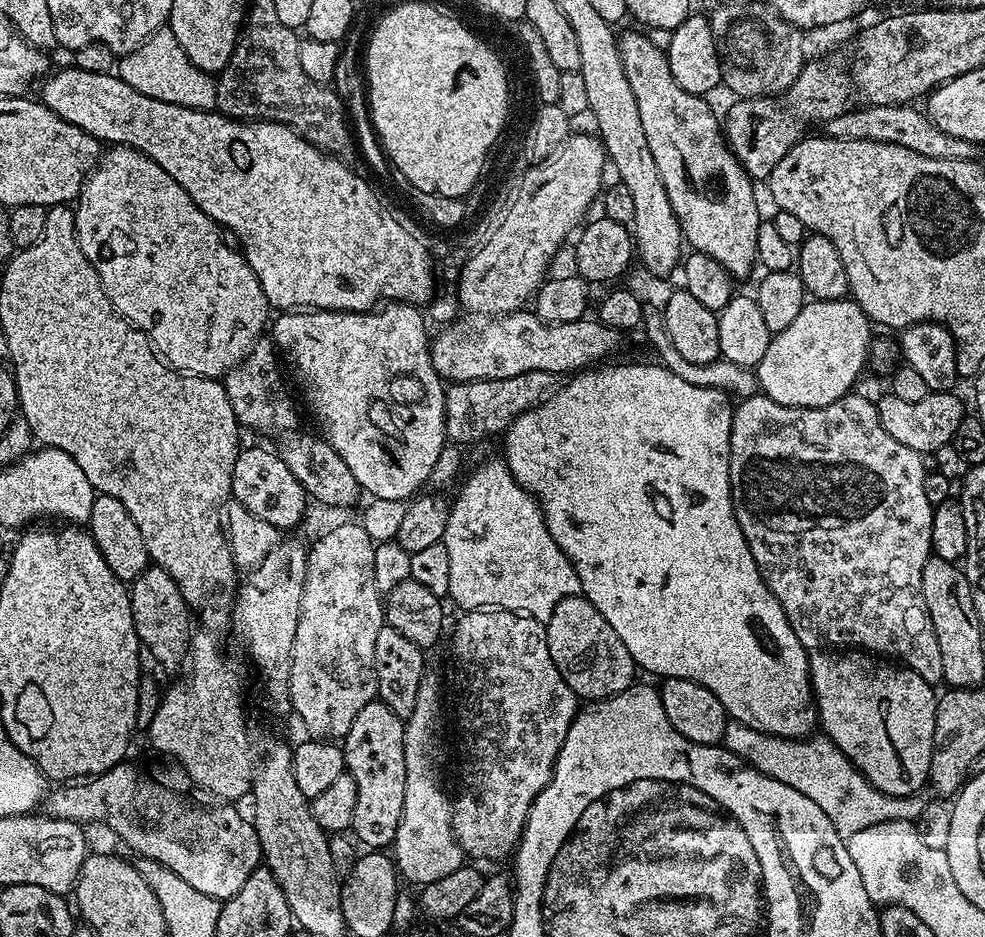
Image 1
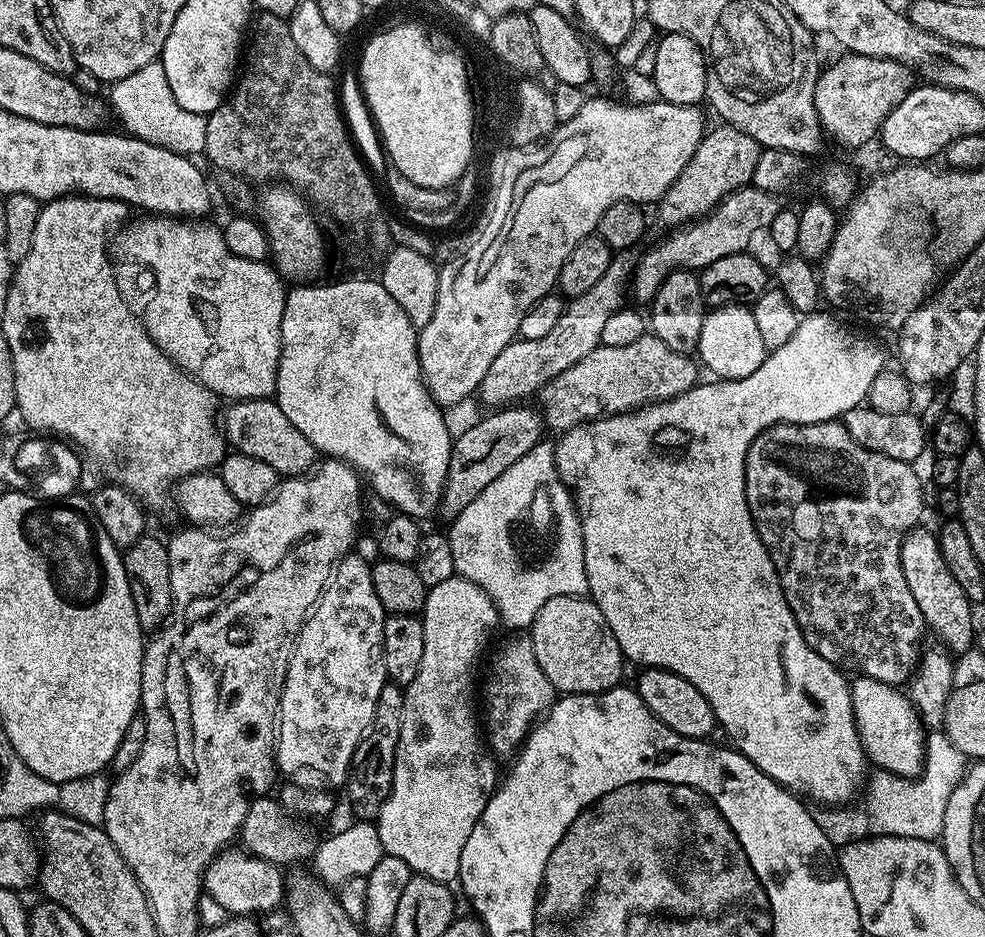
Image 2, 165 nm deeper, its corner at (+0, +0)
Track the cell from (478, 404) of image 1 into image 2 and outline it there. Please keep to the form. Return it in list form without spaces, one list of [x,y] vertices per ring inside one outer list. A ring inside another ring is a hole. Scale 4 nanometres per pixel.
[[[645,334],[638,342],[630,342],[630,346],[601,344],[586,354],[582,362],[574,362],[570,370],[558,374],[543,391],[542,397],[550,408],[546,412],[547,425],[551,429],[567,430],[605,416],[619,416],[663,400],[673,400],[697,386],[701,379],[699,371],[691,355],[670,350],[666,342],[651,334]]]

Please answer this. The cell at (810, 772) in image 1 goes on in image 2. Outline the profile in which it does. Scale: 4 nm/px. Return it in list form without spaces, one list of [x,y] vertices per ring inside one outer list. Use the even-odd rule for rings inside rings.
[[[929,735],[926,740],[926,763],[919,776],[895,776],[893,772],[883,770],[875,771],[873,778],[871,775],[872,829],[868,829],[868,820],[864,816],[832,816],[826,820],[828,841],[833,846],[843,846],[854,840],[865,839],[869,832],[873,836],[939,841],[944,835],[946,802],[950,802],[950,794],[960,783],[965,771],[966,757],[958,750],[958,746],[954,746],[954,742],[947,735]]]

